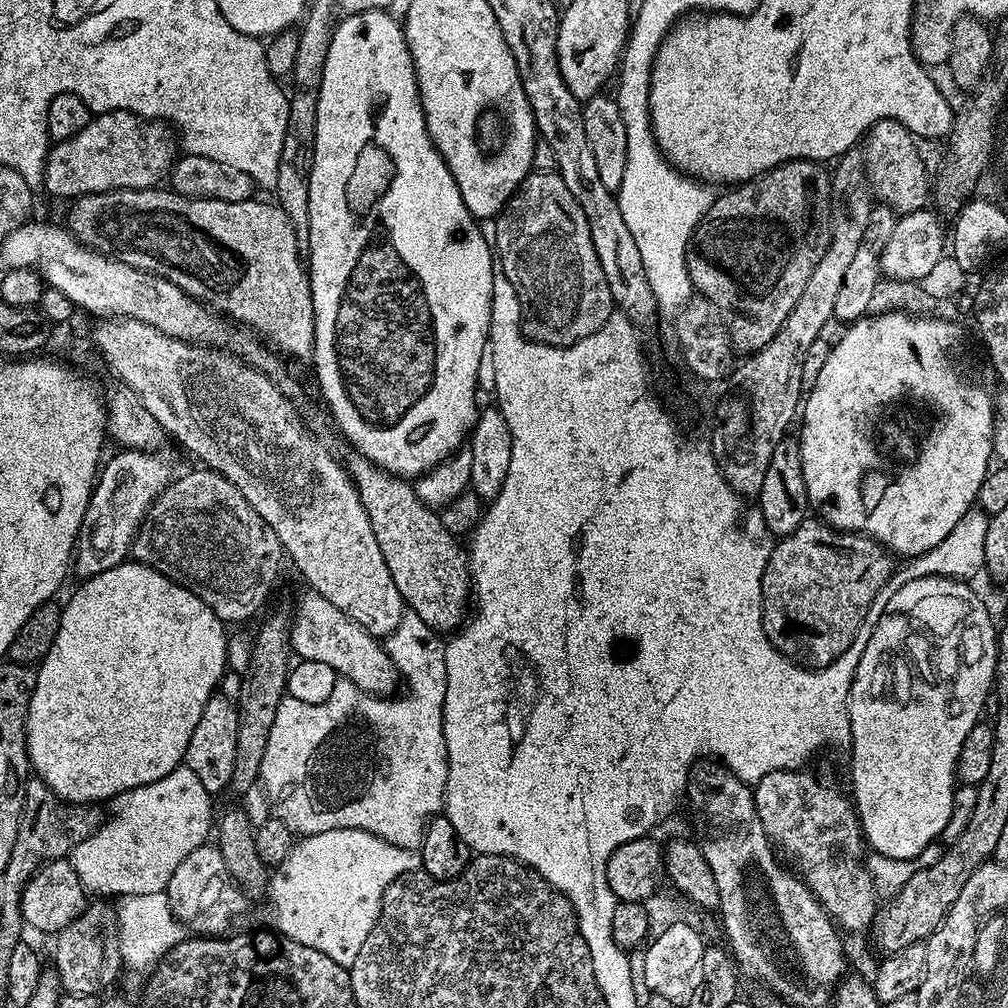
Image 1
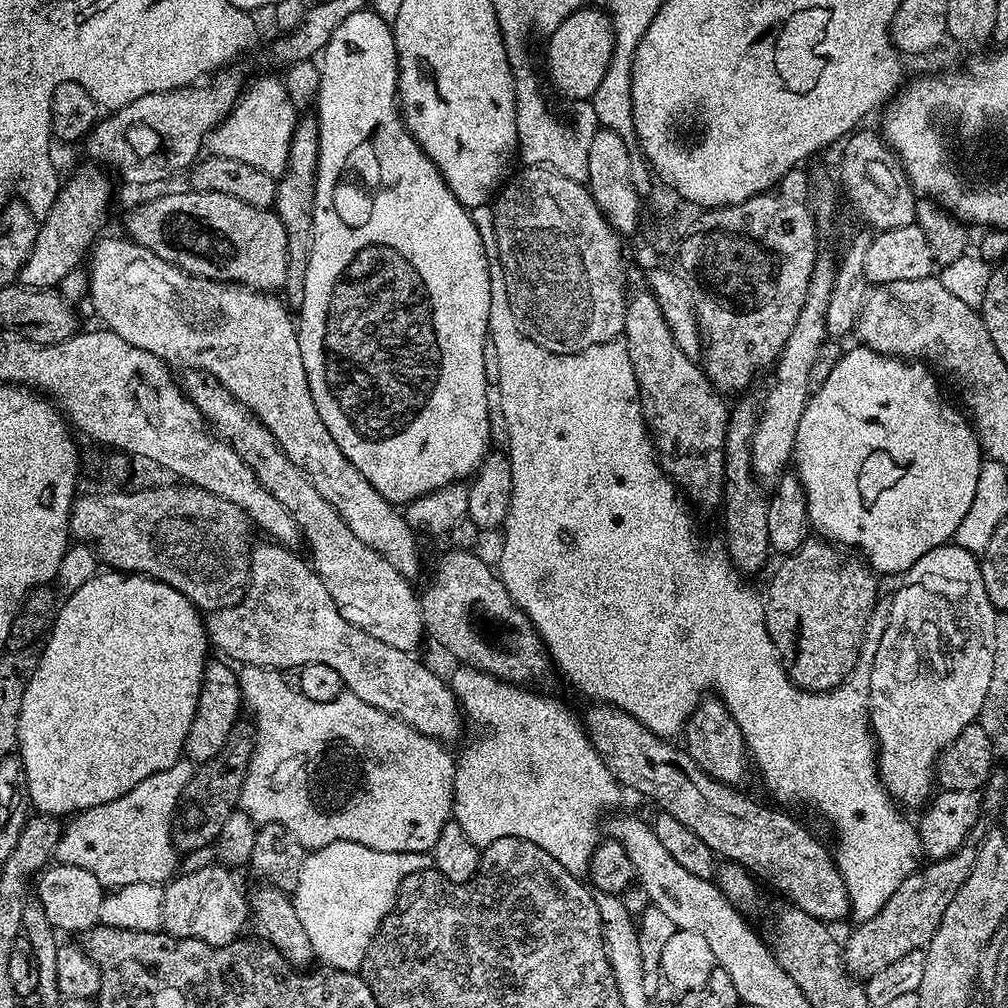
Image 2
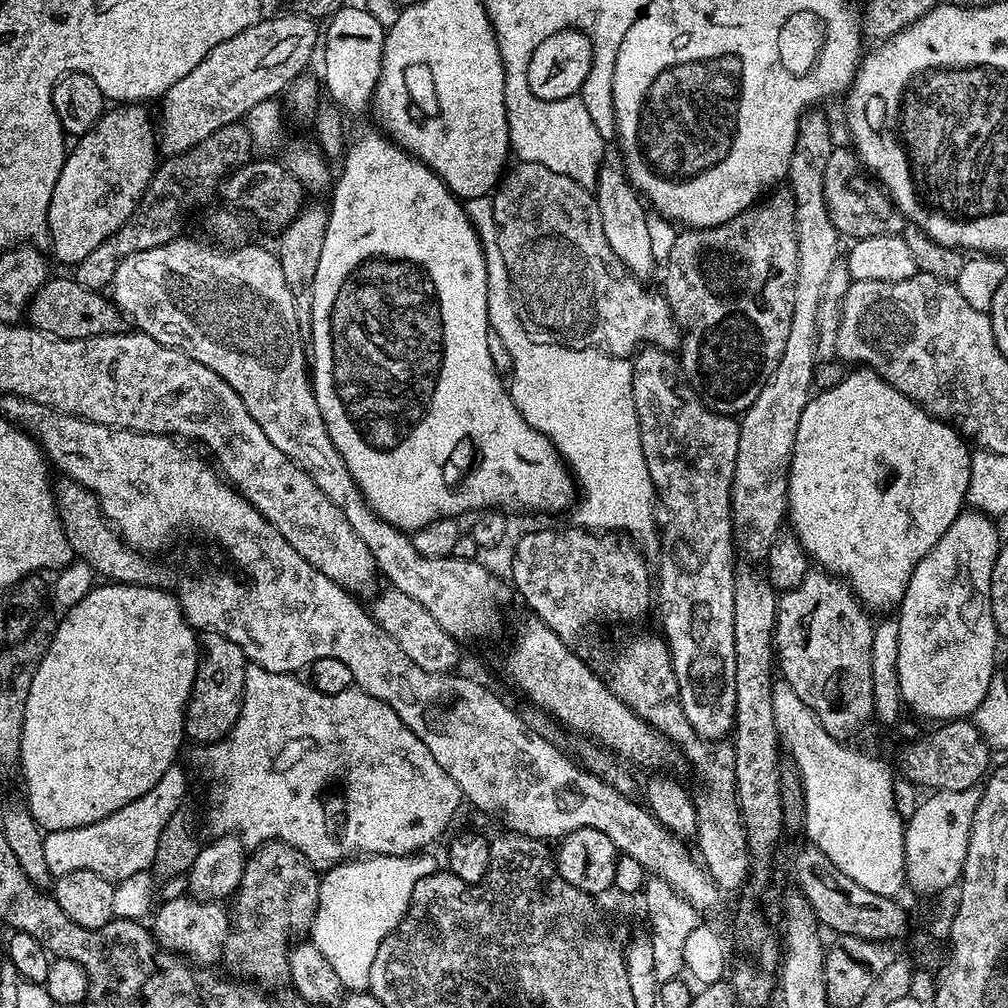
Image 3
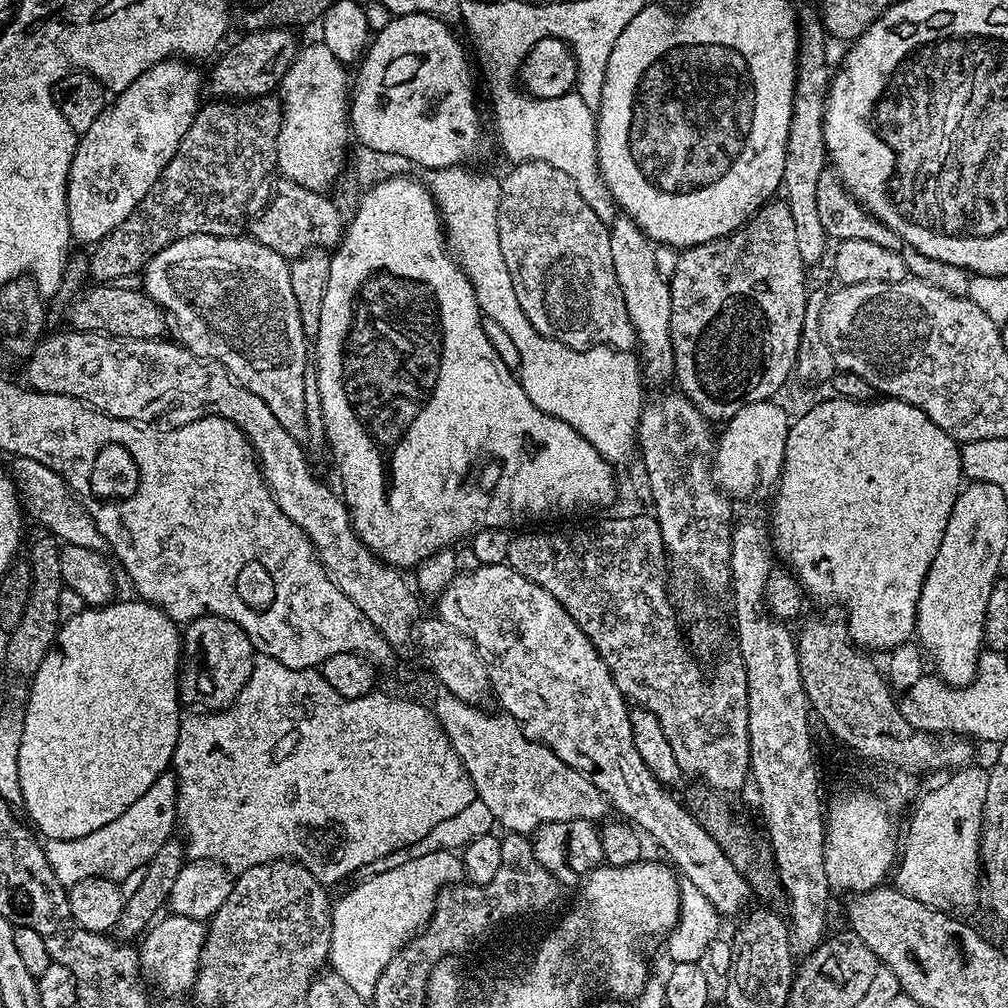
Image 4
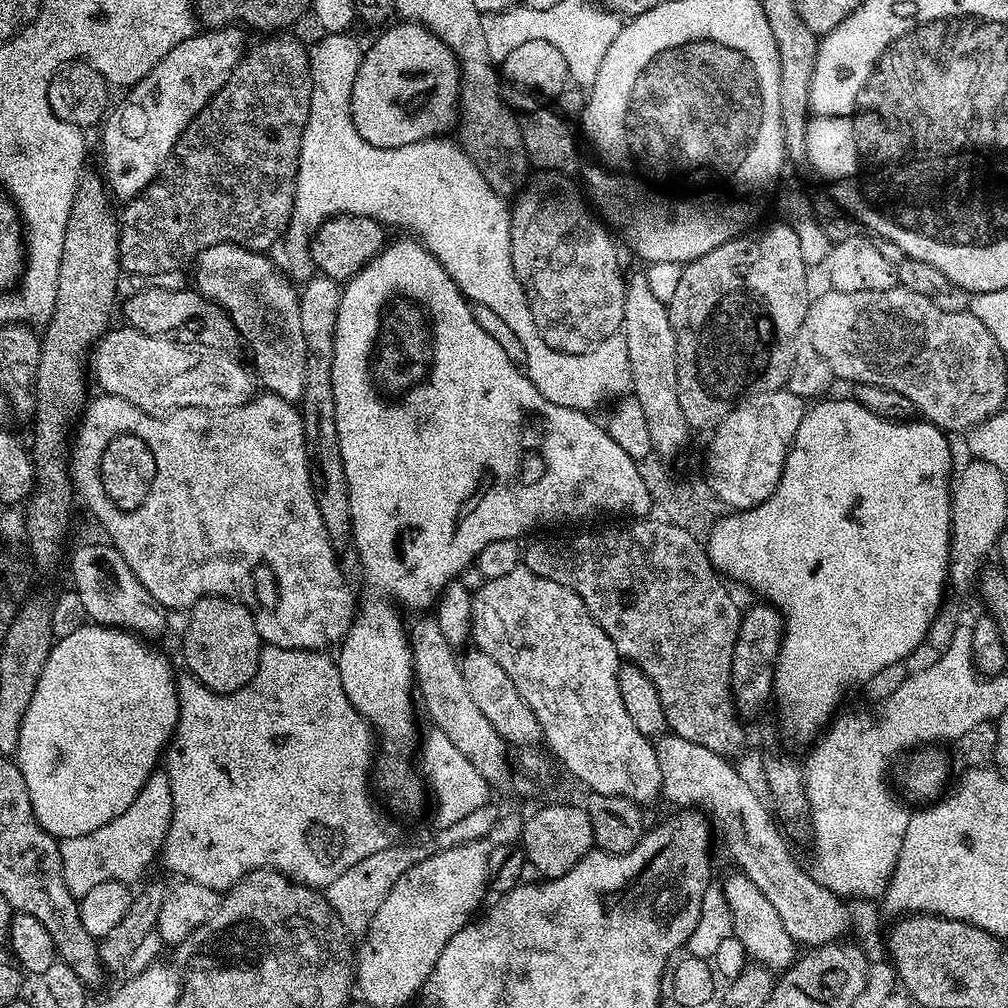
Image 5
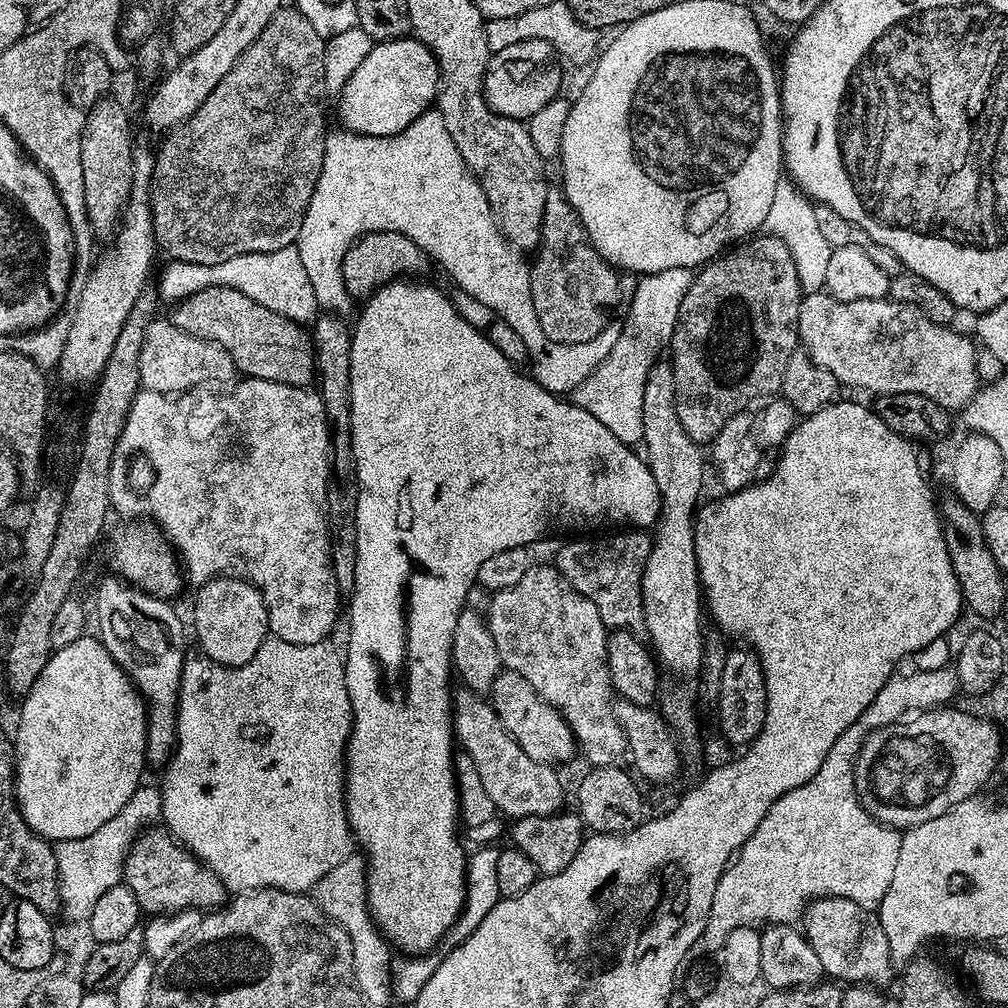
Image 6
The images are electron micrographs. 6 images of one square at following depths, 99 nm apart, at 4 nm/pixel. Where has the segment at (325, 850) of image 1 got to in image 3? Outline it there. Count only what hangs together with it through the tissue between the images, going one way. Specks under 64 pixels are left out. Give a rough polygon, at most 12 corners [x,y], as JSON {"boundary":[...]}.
{"boundary":[[428,854],[360,856],[320,876],[310,942],[348,992],[402,922]]}

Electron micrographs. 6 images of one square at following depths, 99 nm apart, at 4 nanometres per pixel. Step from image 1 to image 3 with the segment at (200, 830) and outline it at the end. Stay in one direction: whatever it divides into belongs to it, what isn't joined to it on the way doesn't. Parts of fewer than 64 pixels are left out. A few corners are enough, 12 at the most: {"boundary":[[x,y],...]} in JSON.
{"boundary":[[174,766],[122,810],[44,832],[53,878],[149,871],[162,826],[185,803]]}

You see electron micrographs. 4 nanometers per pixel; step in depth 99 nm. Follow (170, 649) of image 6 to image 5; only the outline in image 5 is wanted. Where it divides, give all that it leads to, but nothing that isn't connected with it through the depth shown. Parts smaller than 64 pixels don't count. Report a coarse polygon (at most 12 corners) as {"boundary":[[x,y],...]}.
{"boundary":[[111,543],[71,549],[85,617],[141,638],[165,609]]}

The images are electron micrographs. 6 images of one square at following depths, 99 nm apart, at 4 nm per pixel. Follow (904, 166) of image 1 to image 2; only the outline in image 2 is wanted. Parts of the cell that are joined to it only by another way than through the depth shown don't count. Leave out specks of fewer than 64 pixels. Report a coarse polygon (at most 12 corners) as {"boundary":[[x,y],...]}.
{"boundary":[[881,133],[842,144],[838,184],[869,229],[915,224],[917,193]]}

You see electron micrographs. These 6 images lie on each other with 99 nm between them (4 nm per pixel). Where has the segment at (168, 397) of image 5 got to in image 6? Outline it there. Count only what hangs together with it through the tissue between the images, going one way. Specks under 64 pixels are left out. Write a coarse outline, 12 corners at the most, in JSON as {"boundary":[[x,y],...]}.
{"boundary":[[153,320],[138,370],[164,396],[224,386],[236,363],[215,340]]}

